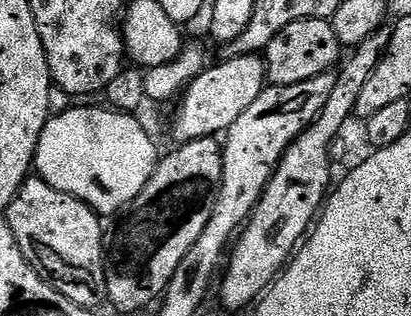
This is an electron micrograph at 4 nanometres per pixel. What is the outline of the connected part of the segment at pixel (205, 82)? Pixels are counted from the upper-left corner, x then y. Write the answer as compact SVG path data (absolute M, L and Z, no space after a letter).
M259 54L227 56L224 62L216 66L215 63L208 65L181 95L179 115L171 126L171 134L176 138L176 143L226 135L237 116L241 116L241 112L245 112L245 108L249 108L249 104L253 104L253 100L263 94L267 85L267 63Z

